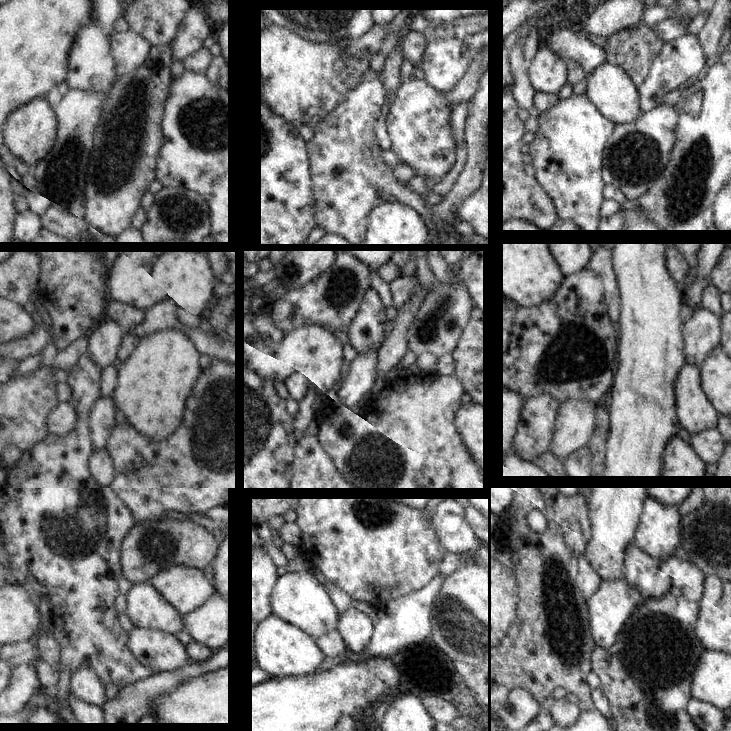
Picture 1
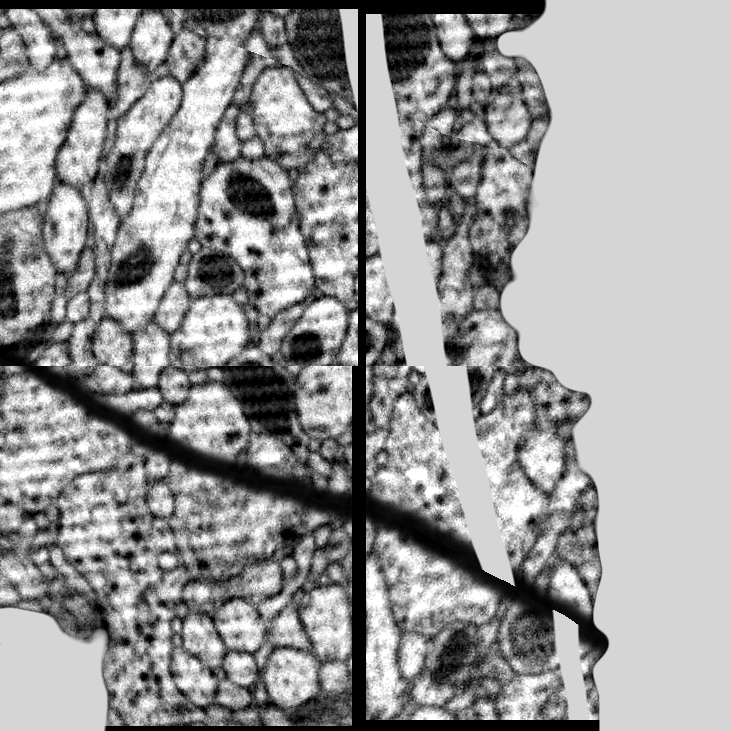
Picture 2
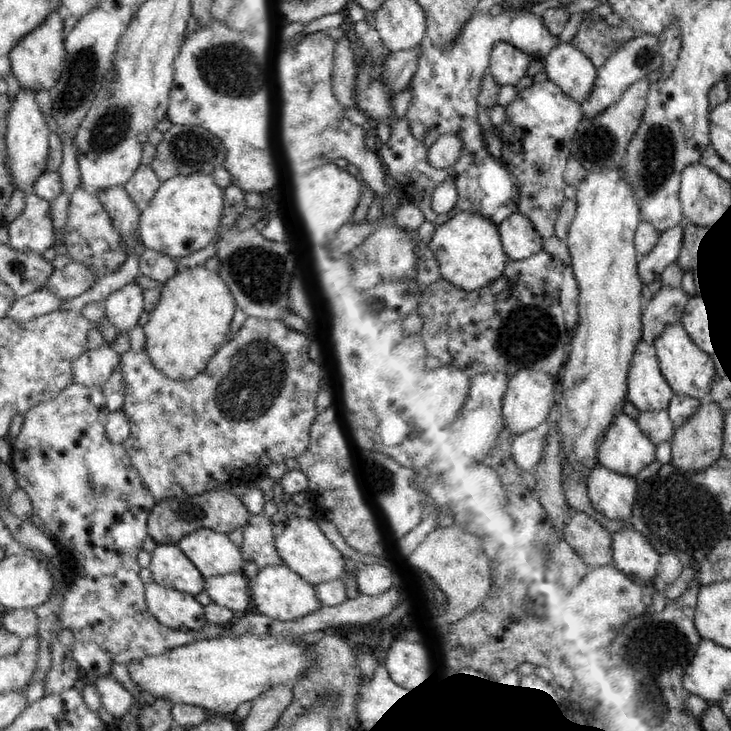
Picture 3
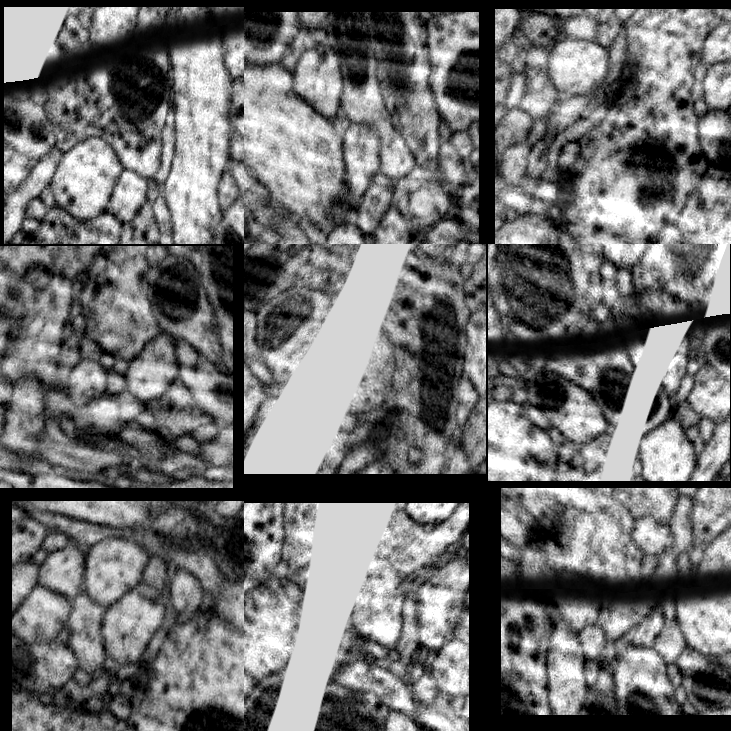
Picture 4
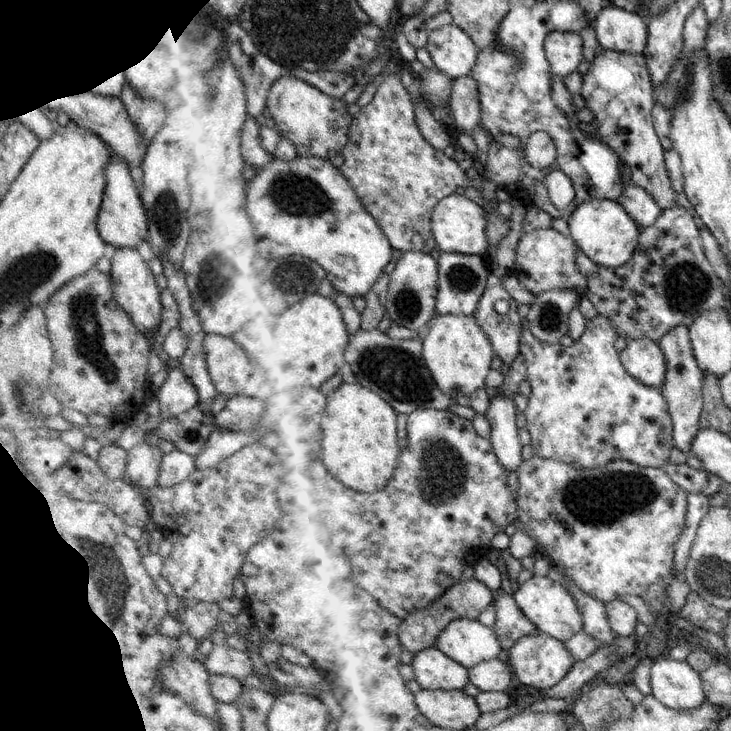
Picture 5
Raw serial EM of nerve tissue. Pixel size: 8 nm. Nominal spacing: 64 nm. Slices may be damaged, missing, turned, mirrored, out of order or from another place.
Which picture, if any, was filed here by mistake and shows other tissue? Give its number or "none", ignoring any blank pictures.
none

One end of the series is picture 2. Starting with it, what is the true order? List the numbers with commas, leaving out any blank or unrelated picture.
2, 5, 3, 4, 1

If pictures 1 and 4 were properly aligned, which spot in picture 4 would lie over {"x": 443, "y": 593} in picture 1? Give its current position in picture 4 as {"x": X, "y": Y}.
{"x": 259, "y": 356}

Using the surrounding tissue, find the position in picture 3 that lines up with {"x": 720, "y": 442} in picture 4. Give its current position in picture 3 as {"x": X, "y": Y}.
{"x": 388, "y": 214}

